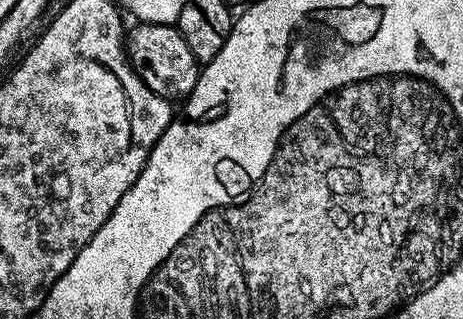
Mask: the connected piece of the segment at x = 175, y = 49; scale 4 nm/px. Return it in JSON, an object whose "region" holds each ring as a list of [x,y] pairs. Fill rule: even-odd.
{"region":[[[141,23],[129,30],[126,35],[128,61],[136,71],[136,79],[147,85],[154,93],[169,101],[187,100],[192,94],[202,70],[194,53],[190,53],[190,45],[182,37],[182,33],[170,23]]]}

